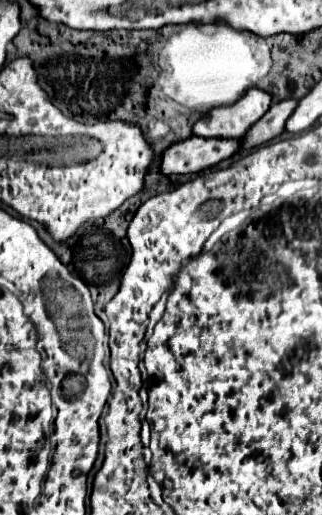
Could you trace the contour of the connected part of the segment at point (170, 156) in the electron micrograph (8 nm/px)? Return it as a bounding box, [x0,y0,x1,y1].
[161,138,239,174]

